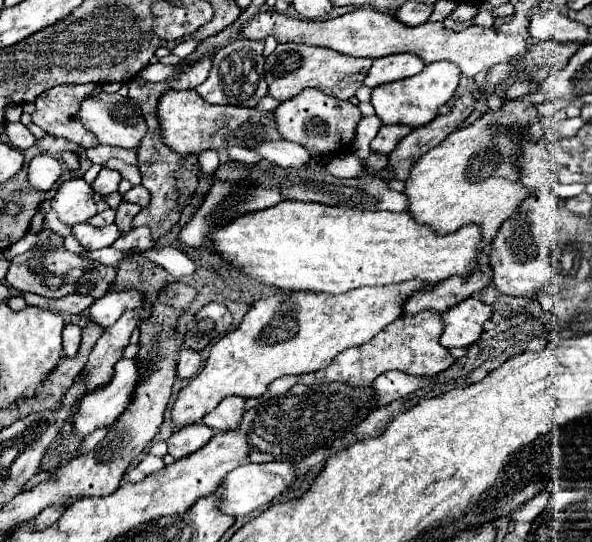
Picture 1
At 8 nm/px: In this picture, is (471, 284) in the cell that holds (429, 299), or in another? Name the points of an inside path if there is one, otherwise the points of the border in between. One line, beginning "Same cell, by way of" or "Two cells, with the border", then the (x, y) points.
Same cell, by way of (436, 292), (459, 291)

